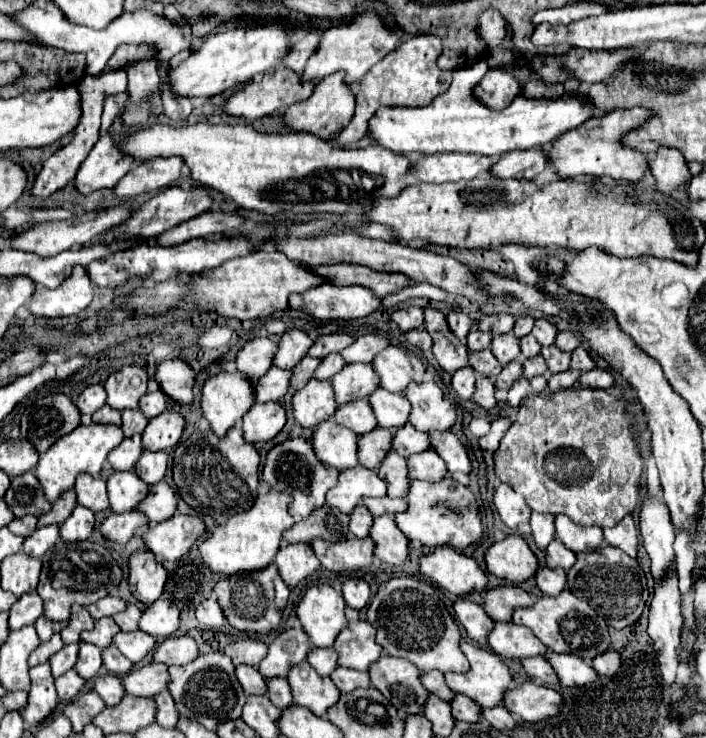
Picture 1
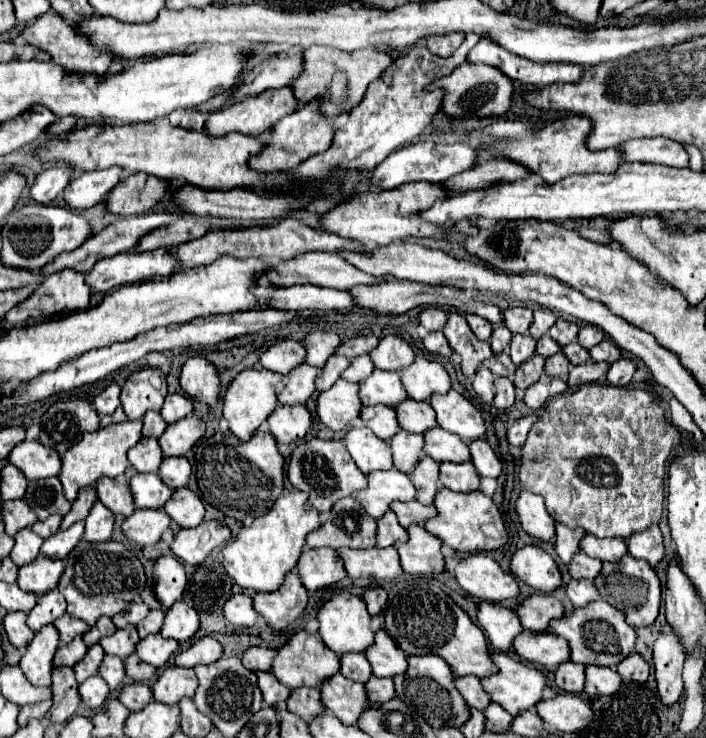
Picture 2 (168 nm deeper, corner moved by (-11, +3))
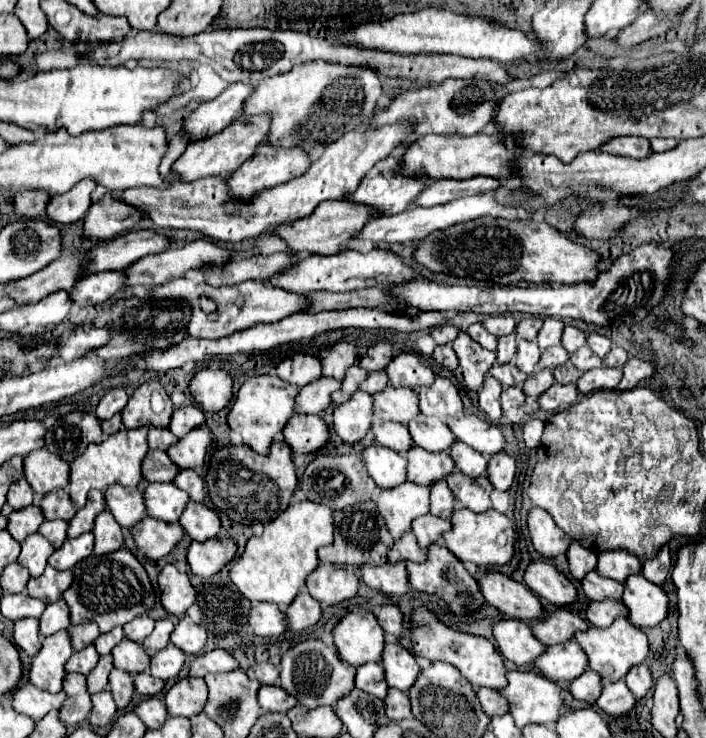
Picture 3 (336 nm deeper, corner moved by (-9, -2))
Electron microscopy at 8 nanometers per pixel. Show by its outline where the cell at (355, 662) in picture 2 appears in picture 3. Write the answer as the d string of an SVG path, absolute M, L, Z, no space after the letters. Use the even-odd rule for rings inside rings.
M361 664L355 674L355 686L377 698L385 698L385 692L389 688L379 664Z

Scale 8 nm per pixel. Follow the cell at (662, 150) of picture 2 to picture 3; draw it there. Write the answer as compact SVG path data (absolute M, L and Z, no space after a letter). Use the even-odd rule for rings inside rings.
M619 136L601 146L601 152L617 154L617 156L631 156L631 158L647 158L651 156L651 144L647 138L639 136Z

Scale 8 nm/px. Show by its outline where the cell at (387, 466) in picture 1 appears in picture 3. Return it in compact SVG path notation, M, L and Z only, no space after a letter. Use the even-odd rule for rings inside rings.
M437 480L429 486L429 492L431 492L431 504L429 504L429 512L435 514L435 516L441 516L441 518L451 518L453 514L453 494L449 492L447 488L447 482L445 480Z

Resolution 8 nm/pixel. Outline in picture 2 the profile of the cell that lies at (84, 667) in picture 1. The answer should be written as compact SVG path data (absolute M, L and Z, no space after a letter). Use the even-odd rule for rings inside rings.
M105 655L101 667L99 667L99 675L107 681L107 685L111 689L119 689L123 685L125 679L125 665L119 657L113 657L113 655Z

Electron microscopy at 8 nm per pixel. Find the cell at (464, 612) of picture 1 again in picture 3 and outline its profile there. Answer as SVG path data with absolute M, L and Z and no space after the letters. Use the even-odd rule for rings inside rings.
M497 620L493 624L493 638L503 658L517 666L531 664L545 650L545 646L537 638L533 638L531 628L523 620Z

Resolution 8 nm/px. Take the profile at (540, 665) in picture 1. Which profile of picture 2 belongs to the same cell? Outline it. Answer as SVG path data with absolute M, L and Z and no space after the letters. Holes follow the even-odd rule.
M563 663L557 669L555 675L557 685L565 693L583 693L583 683L585 683L585 667L579 663Z

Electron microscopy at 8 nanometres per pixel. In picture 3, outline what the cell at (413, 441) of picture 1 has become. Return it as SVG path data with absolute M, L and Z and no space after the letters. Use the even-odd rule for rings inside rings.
M457 440L449 448L449 456L455 462L455 468L461 470L463 474L467 474L467 476L481 476L481 474L485 474L487 458L481 456L479 452L475 452L473 448L469 448L467 444Z

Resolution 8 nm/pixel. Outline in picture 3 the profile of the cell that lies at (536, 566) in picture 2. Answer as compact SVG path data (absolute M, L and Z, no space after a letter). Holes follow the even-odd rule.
M531 562L525 570L525 584L541 598L555 606L567 606L575 602L577 590L565 574L561 574L549 562Z

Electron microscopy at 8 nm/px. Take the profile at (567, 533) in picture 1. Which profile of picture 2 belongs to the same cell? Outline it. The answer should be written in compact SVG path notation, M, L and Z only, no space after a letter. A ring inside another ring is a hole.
M585 535L581 541L581 551L589 557L595 557L599 561L611 561L617 563L623 555L627 555L627 543L623 539L617 537L607 537L607 539L599 539L593 535Z

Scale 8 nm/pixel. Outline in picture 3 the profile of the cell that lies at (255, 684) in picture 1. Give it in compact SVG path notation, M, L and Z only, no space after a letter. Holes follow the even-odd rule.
M275 684L261 686L257 692L257 698L265 712L287 712L297 704L297 700L291 694L287 694L281 686L275 686Z

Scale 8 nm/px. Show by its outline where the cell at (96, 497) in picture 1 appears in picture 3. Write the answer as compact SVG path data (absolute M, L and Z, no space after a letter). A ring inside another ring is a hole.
M111 484L105 492L107 510L123 528L131 528L141 518L145 518L145 506L141 500L141 490L125 488L121 484Z

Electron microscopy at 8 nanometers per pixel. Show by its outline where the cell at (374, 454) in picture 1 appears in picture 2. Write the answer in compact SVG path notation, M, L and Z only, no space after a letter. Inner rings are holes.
M399 431L391 441L391 451L393 451L393 463L399 471L411 473L419 459L425 455L423 453L423 435Z

